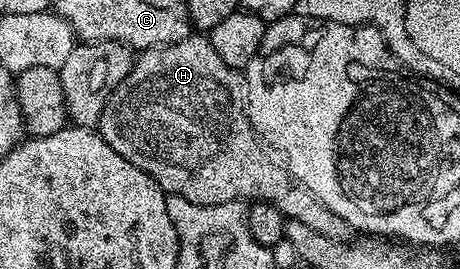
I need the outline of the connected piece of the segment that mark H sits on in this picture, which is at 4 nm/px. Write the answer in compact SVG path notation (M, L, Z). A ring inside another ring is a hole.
M191 36L171 46L154 46L134 59L134 67L110 93L96 127L97 133L124 160L136 164L167 195L175 194L198 205L228 204L229 201L270 202L287 220L308 224L322 236L347 237L352 227L336 216L324 200L320 200L300 180L290 175L281 161L273 162L258 133L252 128L246 112L246 75L228 68L212 48L209 37Z

